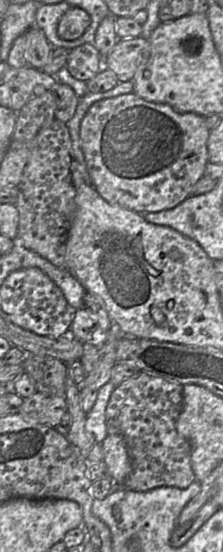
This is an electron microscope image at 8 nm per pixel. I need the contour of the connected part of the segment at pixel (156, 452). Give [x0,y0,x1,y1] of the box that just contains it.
[106,371,196,492]

